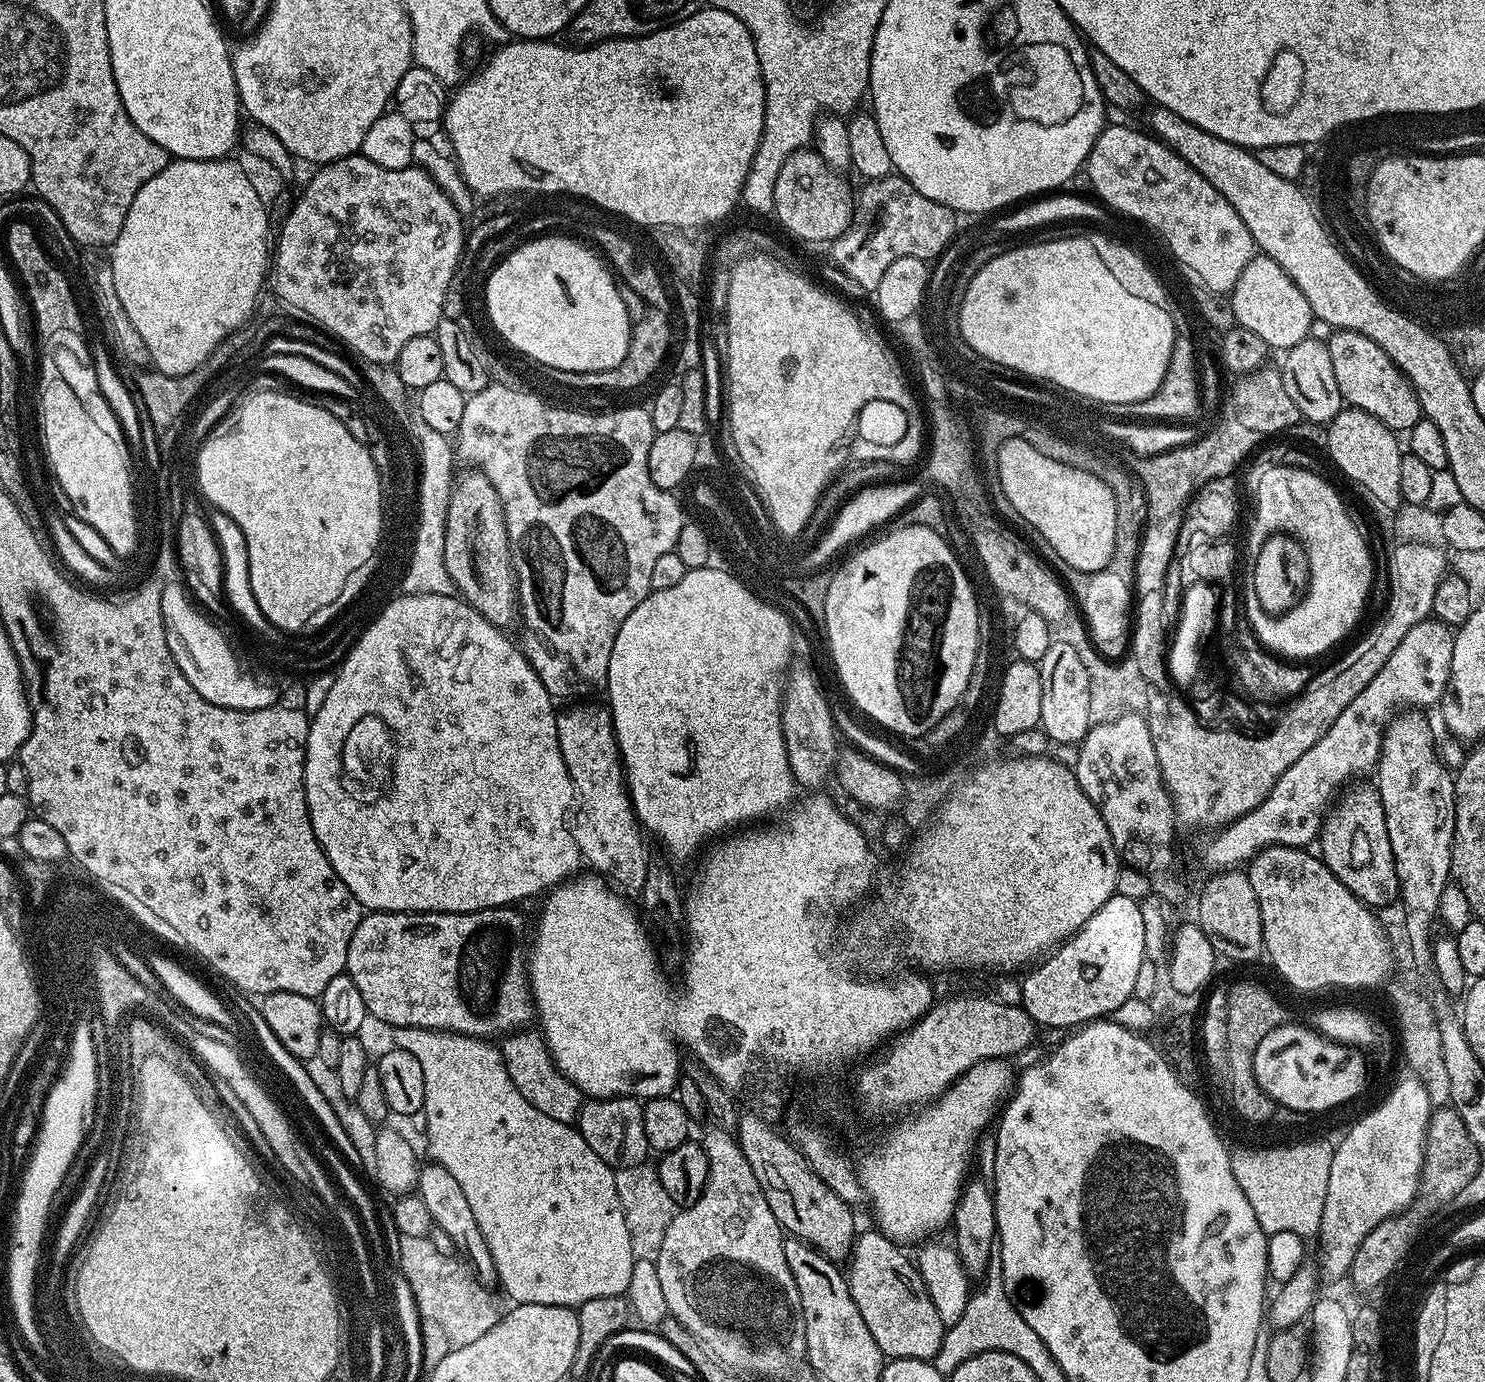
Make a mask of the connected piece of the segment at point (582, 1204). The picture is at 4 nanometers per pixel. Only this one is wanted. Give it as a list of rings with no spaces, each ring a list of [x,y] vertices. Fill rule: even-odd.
[[[397,1028],[396,1046],[414,1054],[422,1065],[422,1078],[426,1078],[426,1098],[424,1099],[424,1128],[428,1131],[428,1152],[435,1163],[446,1166],[450,1175],[462,1186],[462,1194],[466,1194],[466,1202],[470,1202],[470,1211],[478,1221],[478,1230],[482,1230],[482,1238],[486,1238],[486,1246],[494,1258],[496,1280],[504,1287],[506,1295],[512,1299],[513,1305],[537,1304],[538,1306],[562,1306],[579,1309],[580,1305],[590,1302],[590,1298],[599,1296],[624,1296],[630,1286],[634,1271],[636,1255],[632,1252],[630,1230],[626,1226],[626,1214],[622,1210],[622,1202],[618,1200],[616,1172],[582,1138],[579,1127],[571,1123],[556,1122],[541,1111],[536,1110],[522,1098],[516,1086],[510,1080],[503,1061],[501,1049],[495,1043],[480,1040],[477,1036],[467,1036],[457,1032],[439,1032],[429,1028]]]

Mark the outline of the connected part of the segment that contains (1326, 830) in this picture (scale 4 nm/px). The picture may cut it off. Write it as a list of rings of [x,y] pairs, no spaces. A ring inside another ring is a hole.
[[[1375,787],[1351,788],[1343,793],[1344,801],[1342,796],[1325,819],[1318,837],[1318,852],[1326,867],[1337,876],[1338,882],[1342,882],[1364,905],[1381,910],[1387,904],[1395,905],[1400,898],[1394,854],[1391,853],[1386,830],[1386,814]]]

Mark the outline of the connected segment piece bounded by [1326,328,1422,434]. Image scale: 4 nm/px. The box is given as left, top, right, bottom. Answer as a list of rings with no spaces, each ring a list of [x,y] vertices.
[[[1345,328],[1333,331],[1331,335],[1326,340],[1330,363],[1334,365],[1334,379],[1338,382],[1340,397],[1345,405],[1366,410],[1366,414],[1374,414],[1378,422],[1397,434],[1407,433],[1422,419],[1420,403],[1412,383],[1388,357],[1386,350],[1378,346],[1378,342]]]

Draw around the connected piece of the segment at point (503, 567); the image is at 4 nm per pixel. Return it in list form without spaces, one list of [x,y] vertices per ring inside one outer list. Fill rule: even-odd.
[[[468,470],[464,477],[457,479],[452,486],[452,493],[446,510],[446,570],[454,582],[457,593],[475,612],[480,612],[495,628],[508,630],[512,623],[517,623],[520,614],[520,593],[518,591],[518,572],[514,567],[514,552],[510,549],[508,523],[498,498],[498,490],[479,470]]]

